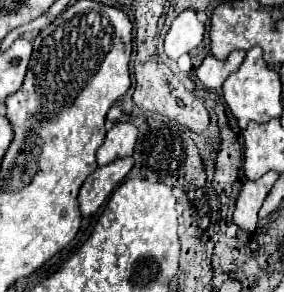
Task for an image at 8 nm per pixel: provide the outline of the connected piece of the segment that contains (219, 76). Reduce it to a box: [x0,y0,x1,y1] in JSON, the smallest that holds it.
[196,51,246,91]

